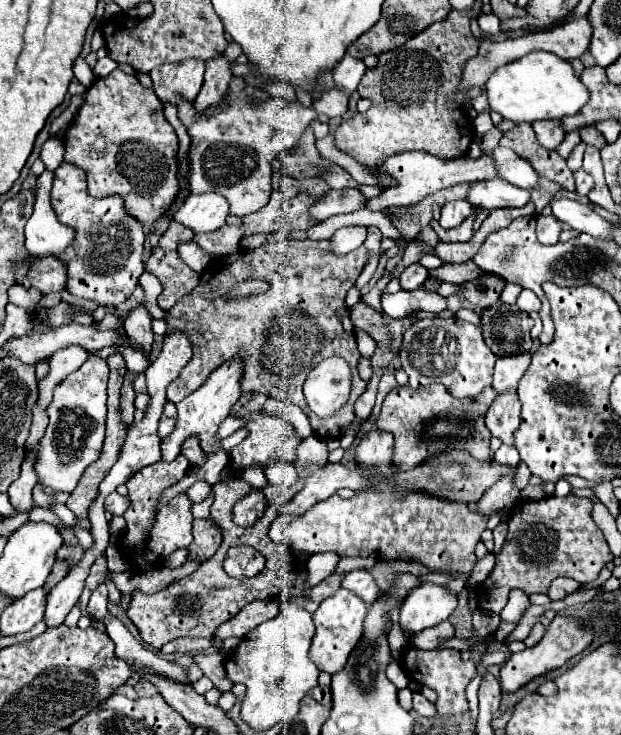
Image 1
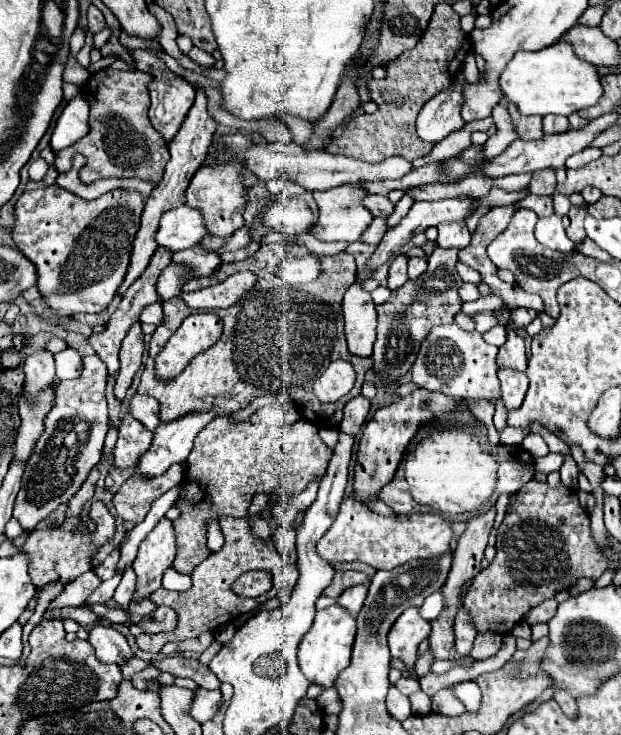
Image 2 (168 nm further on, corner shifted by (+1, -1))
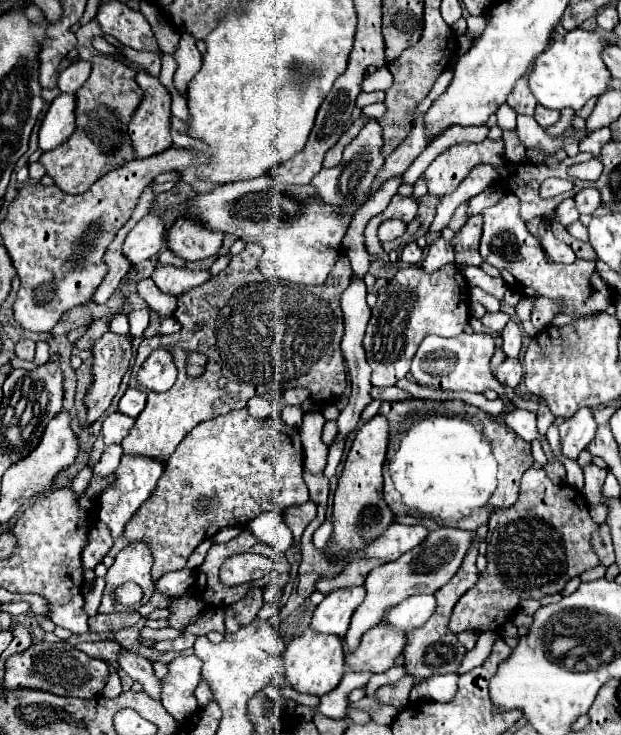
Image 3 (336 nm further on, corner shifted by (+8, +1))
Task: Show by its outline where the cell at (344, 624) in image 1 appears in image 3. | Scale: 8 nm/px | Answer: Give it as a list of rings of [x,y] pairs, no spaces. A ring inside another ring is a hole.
[[[306,628],[302,636],[288,642],[284,652],[284,668],[286,668],[286,680],[292,688],[298,692],[324,696],[330,690],[334,690],[342,676],[344,676],[344,644],[340,636],[334,634],[322,634],[314,632],[312,628]]]

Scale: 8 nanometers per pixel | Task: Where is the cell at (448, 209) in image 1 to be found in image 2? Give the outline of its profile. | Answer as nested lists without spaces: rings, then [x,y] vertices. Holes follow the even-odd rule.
[[[441,224],[439,226],[439,238],[437,238],[437,246],[441,248],[465,248],[471,240],[471,234],[465,226],[461,224]]]

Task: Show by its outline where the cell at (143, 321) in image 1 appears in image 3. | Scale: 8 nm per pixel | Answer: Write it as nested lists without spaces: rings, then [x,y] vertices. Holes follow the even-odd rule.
[[[106,332],[92,348],[94,354],[94,386],[86,396],[88,404],[88,422],[96,422],[106,408],[110,406],[112,398],[118,392],[122,376],[130,366],[132,356],[132,340],[130,336],[118,336],[114,332]]]

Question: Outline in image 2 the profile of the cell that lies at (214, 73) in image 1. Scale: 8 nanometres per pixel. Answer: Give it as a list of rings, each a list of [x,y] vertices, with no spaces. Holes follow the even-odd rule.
[[[203,92],[197,94],[179,134],[173,138],[173,142],[169,142],[169,152],[171,152],[171,160],[167,162],[165,166],[165,172],[163,172],[163,178],[161,182],[155,186],[155,190],[151,192],[151,196],[147,198],[147,204],[145,204],[145,210],[141,214],[141,228],[137,232],[137,238],[133,242],[133,254],[131,254],[131,262],[129,262],[129,274],[125,274],[125,282],[121,282],[119,286],[119,292],[117,296],[123,296],[125,290],[133,284],[133,280],[137,280],[139,274],[143,274],[145,266],[149,264],[149,258],[153,256],[153,252],[157,250],[157,244],[155,244],[155,232],[157,232],[157,226],[159,226],[159,218],[163,212],[171,210],[171,208],[177,208],[181,204],[185,204],[185,190],[189,186],[189,180],[193,178],[193,174],[199,170],[203,158],[207,156],[209,152],[209,144],[213,140],[213,134],[215,134],[215,126],[217,122],[211,120],[211,116],[207,114],[207,98]]]

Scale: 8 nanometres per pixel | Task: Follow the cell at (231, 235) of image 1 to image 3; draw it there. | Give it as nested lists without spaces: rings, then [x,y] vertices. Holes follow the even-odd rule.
[[[158,264],[152,272],[152,278],[156,280],[156,286],[166,294],[182,294],[194,286],[200,286],[210,280],[210,270],[190,270],[190,268],[178,268],[178,266],[164,266]]]

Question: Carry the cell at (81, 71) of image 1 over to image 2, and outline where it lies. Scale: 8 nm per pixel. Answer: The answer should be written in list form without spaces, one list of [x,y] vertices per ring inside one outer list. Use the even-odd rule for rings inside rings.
[[[77,26],[77,28],[75,28],[69,44],[71,44],[73,56],[77,56],[77,52],[79,52],[79,50],[83,48],[83,44],[85,44],[85,30],[83,30],[83,26]]]

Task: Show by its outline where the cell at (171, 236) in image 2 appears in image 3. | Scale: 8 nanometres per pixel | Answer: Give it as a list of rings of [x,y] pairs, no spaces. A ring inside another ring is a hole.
[[[150,214],[144,220],[140,220],[132,232],[124,240],[124,254],[132,264],[140,264],[144,260],[150,260],[152,256],[158,256],[162,246],[166,244],[168,228],[160,214]]]

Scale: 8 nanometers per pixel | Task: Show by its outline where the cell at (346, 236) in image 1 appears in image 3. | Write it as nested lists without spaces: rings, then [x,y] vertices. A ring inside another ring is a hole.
[[[386,220],[380,224],[378,228],[378,240],[380,242],[388,242],[388,240],[396,240],[398,236],[402,236],[406,232],[406,224],[402,220]]]

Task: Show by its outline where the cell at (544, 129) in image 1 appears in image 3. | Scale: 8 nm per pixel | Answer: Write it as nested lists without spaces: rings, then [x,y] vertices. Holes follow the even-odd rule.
[[[536,106],[534,120],[536,120],[540,126],[548,128],[548,126],[552,126],[552,124],[556,124],[556,122],[560,120],[560,112],[554,112],[554,110],[548,110],[548,108],[542,108],[542,106]]]

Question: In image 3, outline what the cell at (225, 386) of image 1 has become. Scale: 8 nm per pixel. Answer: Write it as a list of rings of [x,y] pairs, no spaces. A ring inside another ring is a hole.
[[[124,454],[120,466],[114,472],[114,480],[100,496],[100,506],[96,510],[96,516],[110,528],[112,538],[118,538],[124,532],[126,522],[130,516],[146,502],[146,498],[154,492],[158,478],[162,476],[166,468],[166,462],[156,460],[152,456],[138,456],[138,454]]]

